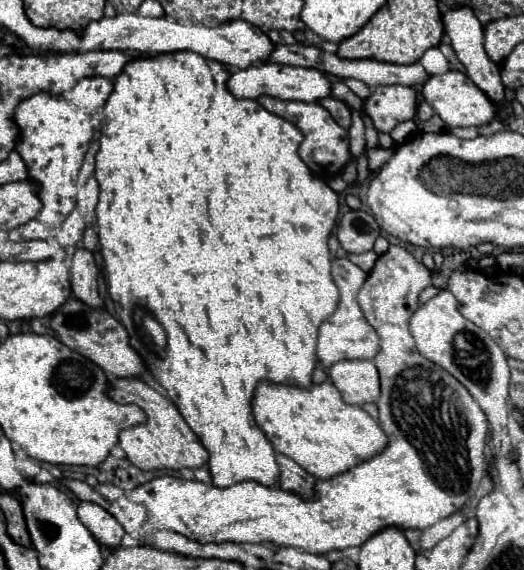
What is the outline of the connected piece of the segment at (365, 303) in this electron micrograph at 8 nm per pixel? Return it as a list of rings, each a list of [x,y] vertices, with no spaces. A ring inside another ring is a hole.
[[[390,246],[372,268],[364,282],[358,304],[364,312],[366,322],[376,330],[380,338],[380,352],[374,364],[380,374],[380,398],[378,398],[378,424],[388,436],[388,448],[378,456],[358,464],[356,468],[338,474],[330,480],[316,482],[316,498],[302,500],[300,496],[282,488],[266,488],[258,482],[240,482],[228,488],[216,488],[212,484],[182,480],[172,476],[154,478],[128,494],[132,502],[144,504],[148,514],[160,528],[174,530],[196,542],[252,542],[252,544],[276,544],[292,546],[312,554],[326,554],[330,550],[344,550],[348,546],[362,546],[368,538],[382,532],[384,528],[428,528],[442,518],[456,514],[476,492],[482,476],[486,474],[486,436],[488,420],[470,396],[470,392],[444,368],[424,358],[410,336],[408,324],[412,314],[420,308],[420,292],[430,286],[430,270],[418,262],[402,246]]]

